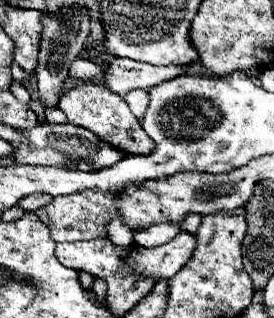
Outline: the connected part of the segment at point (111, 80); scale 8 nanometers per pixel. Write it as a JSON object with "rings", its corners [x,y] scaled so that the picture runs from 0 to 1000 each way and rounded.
{"rings":[[[405,186],[376,230],[376,267],[412,292],[456,299],[478,280],[551,280],[668,230],[675,217],[661,211],[566,211],[485,186]]]}

